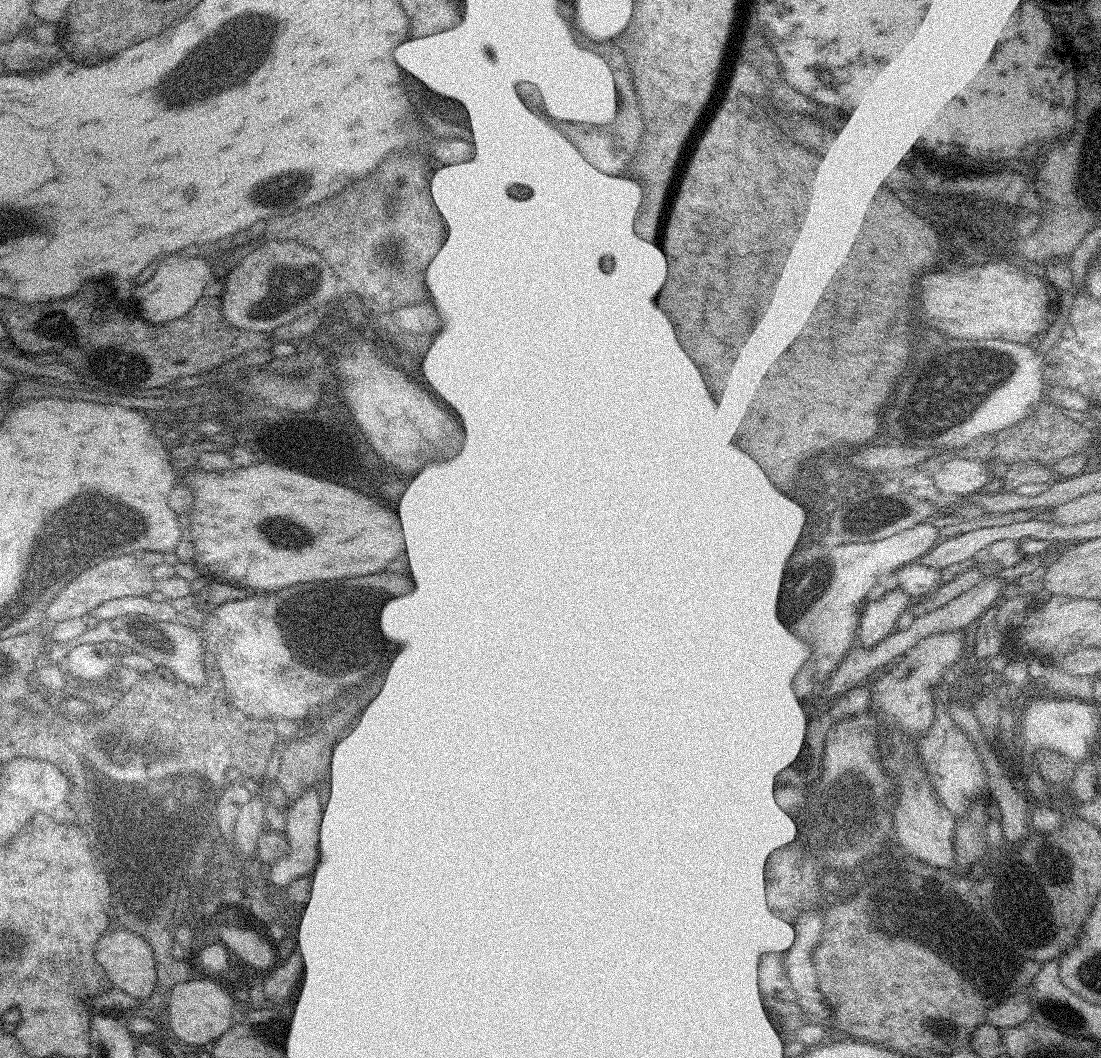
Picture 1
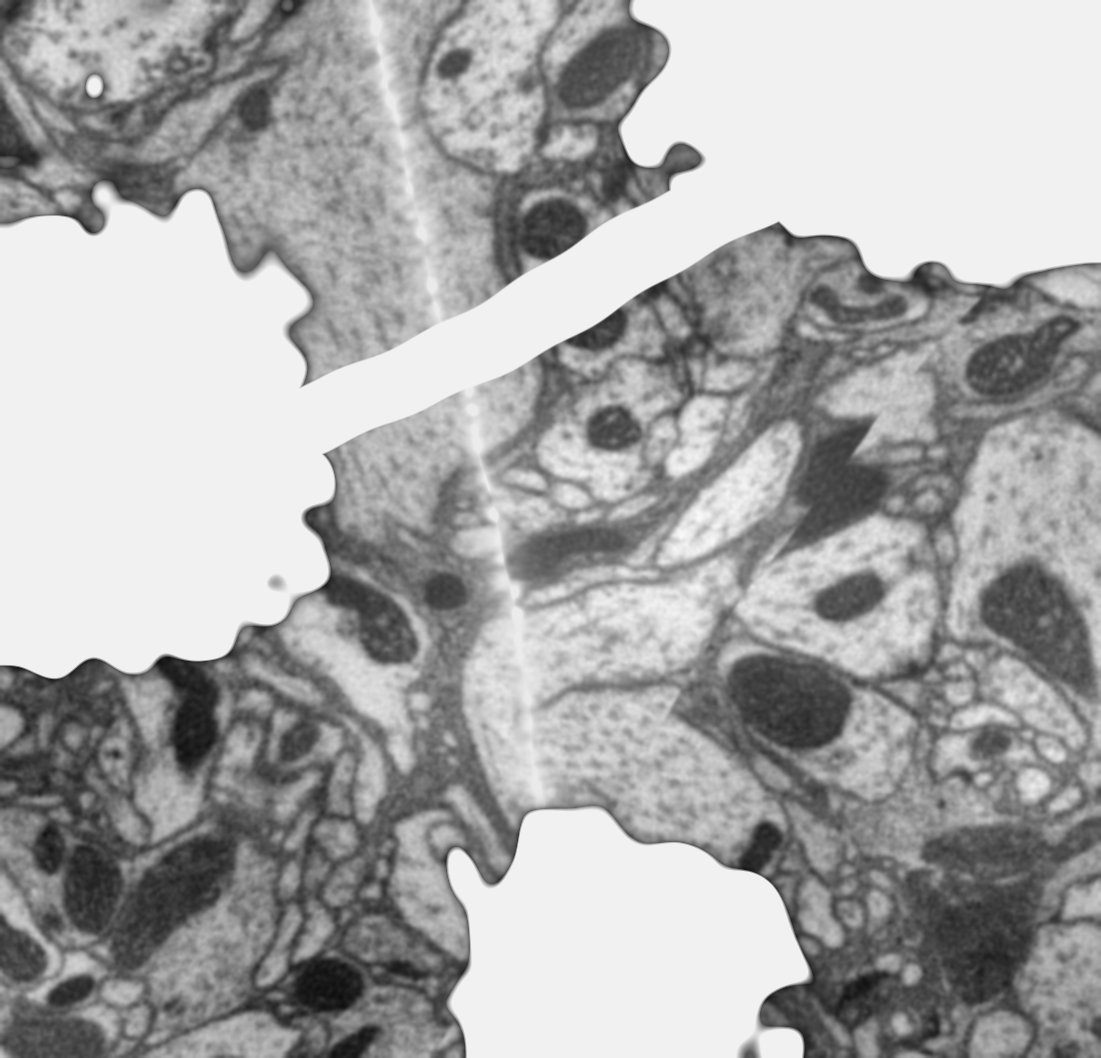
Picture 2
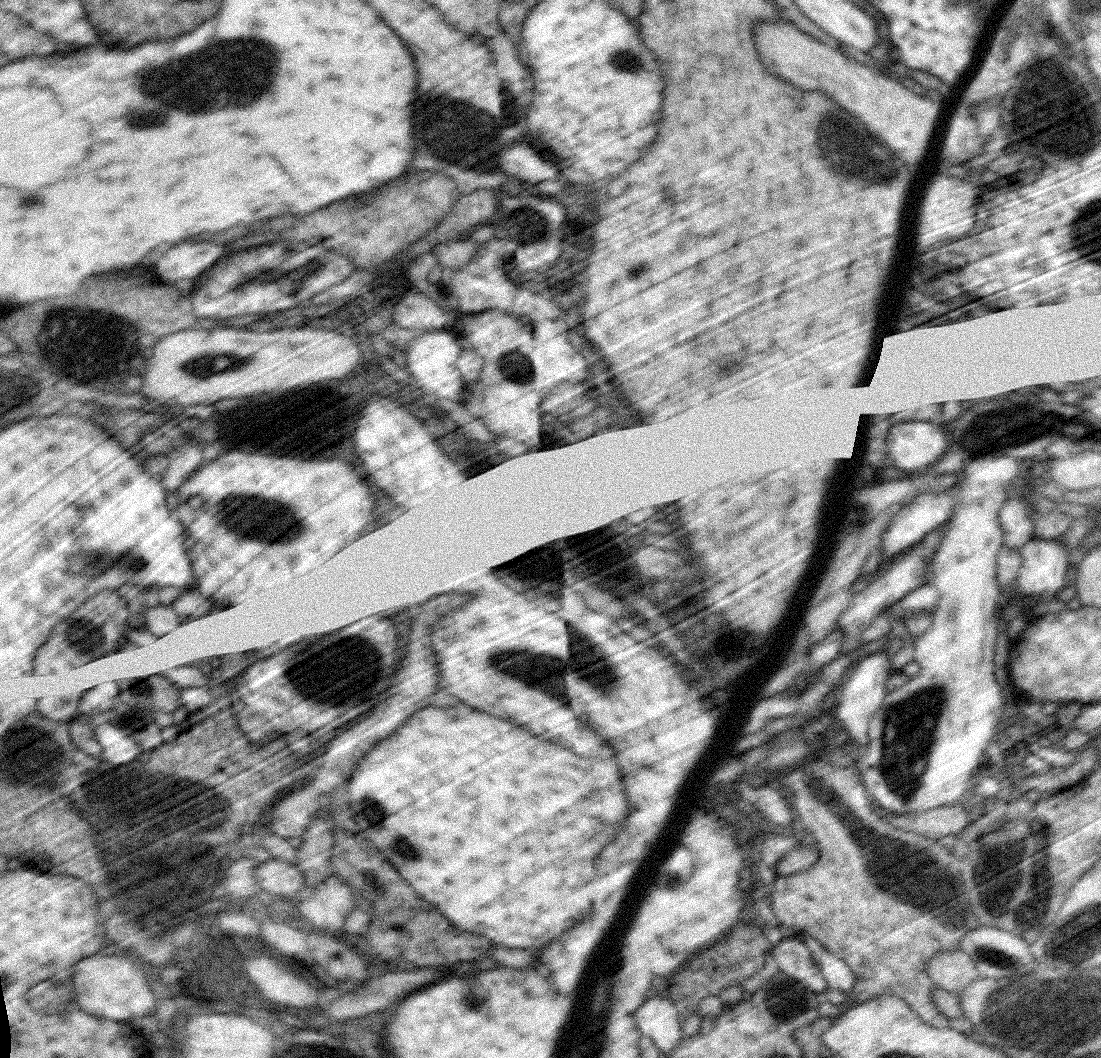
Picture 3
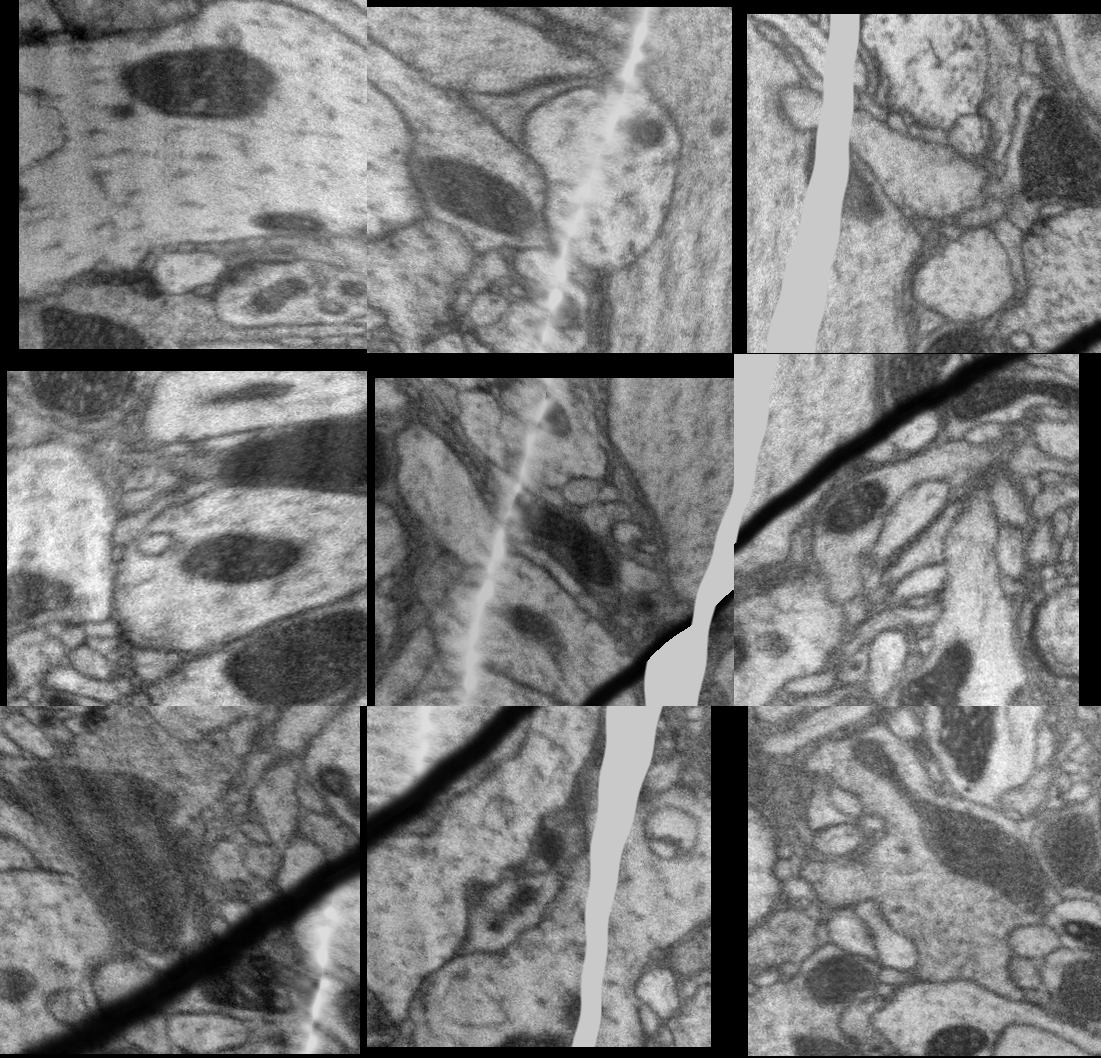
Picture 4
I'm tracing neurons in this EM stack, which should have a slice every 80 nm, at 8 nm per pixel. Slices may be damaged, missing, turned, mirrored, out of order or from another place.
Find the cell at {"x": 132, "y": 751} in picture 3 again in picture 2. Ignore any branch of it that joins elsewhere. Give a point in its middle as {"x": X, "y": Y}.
{"x": 1033, "y": 786}

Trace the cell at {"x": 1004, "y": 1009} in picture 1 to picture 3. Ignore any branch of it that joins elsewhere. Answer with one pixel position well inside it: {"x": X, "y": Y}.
{"x": 953, "y": 972}

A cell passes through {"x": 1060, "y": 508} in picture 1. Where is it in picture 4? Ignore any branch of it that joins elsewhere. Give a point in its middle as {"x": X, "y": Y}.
{"x": 1062, "y": 441}

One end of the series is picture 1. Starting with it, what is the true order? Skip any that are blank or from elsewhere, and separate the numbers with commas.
1, 2, 4, 3

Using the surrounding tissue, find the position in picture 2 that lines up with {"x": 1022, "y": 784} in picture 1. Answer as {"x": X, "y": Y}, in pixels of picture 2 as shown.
{"x": 52, "y": 782}

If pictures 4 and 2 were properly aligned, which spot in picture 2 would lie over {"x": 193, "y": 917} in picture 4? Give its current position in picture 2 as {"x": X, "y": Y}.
{"x": 938, "y": 964}

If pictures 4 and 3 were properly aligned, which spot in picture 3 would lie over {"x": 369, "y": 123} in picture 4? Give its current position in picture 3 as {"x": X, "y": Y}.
{"x": 396, "y": 74}

